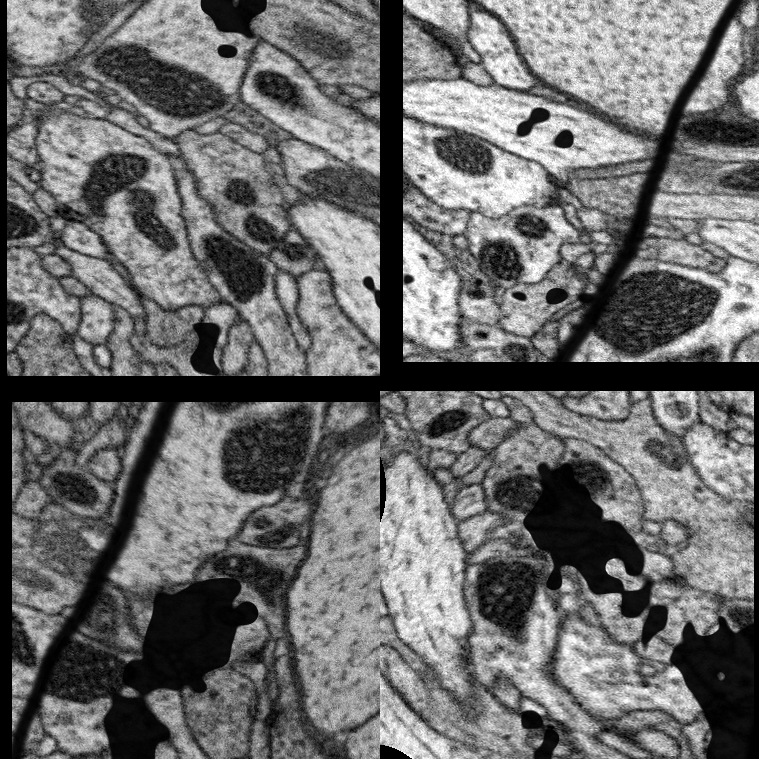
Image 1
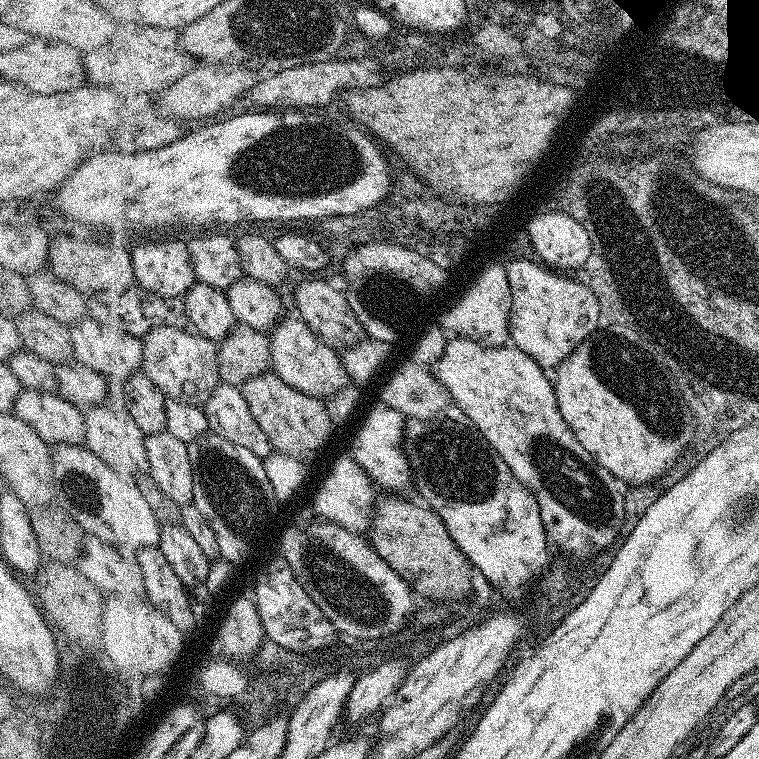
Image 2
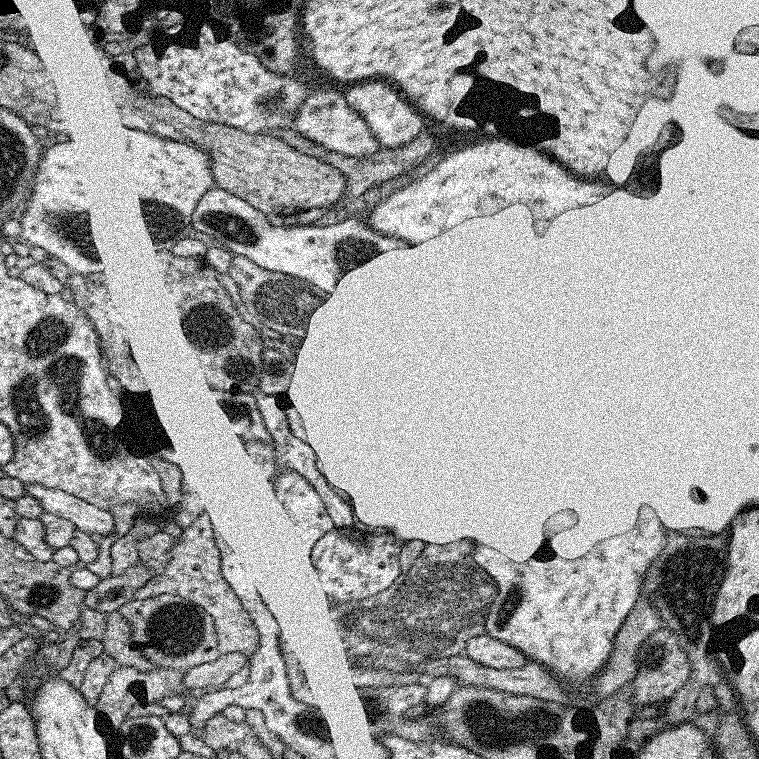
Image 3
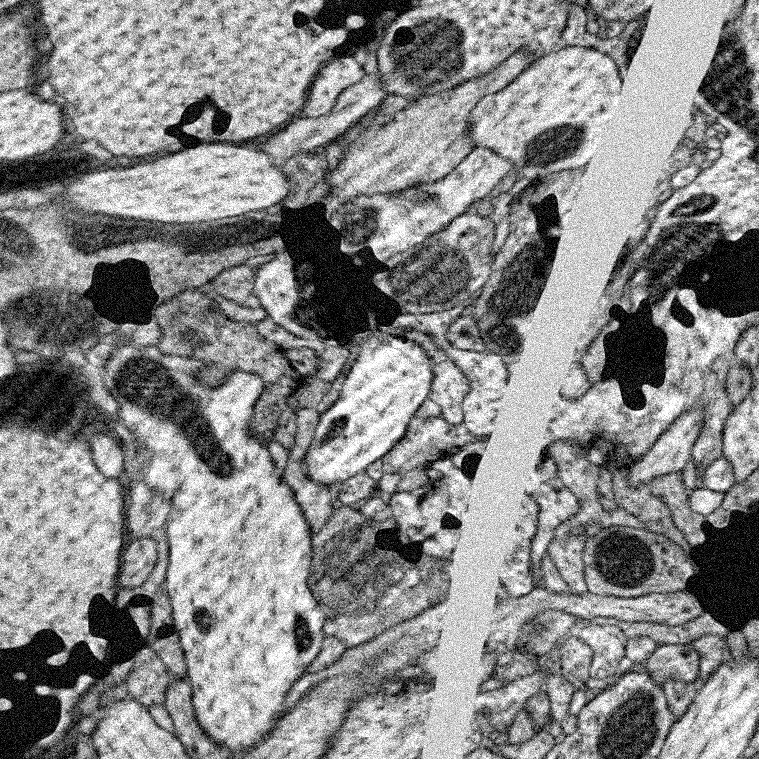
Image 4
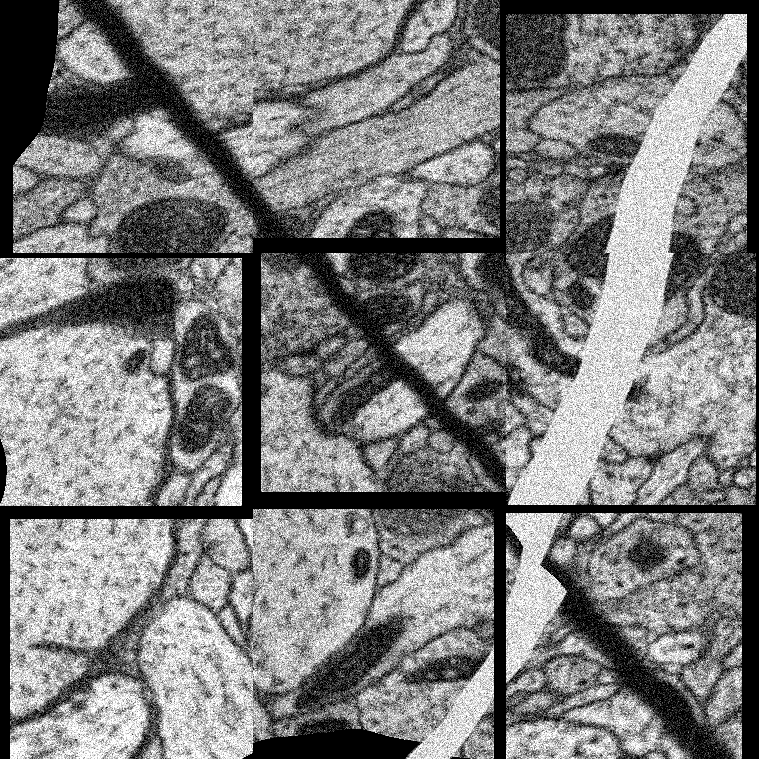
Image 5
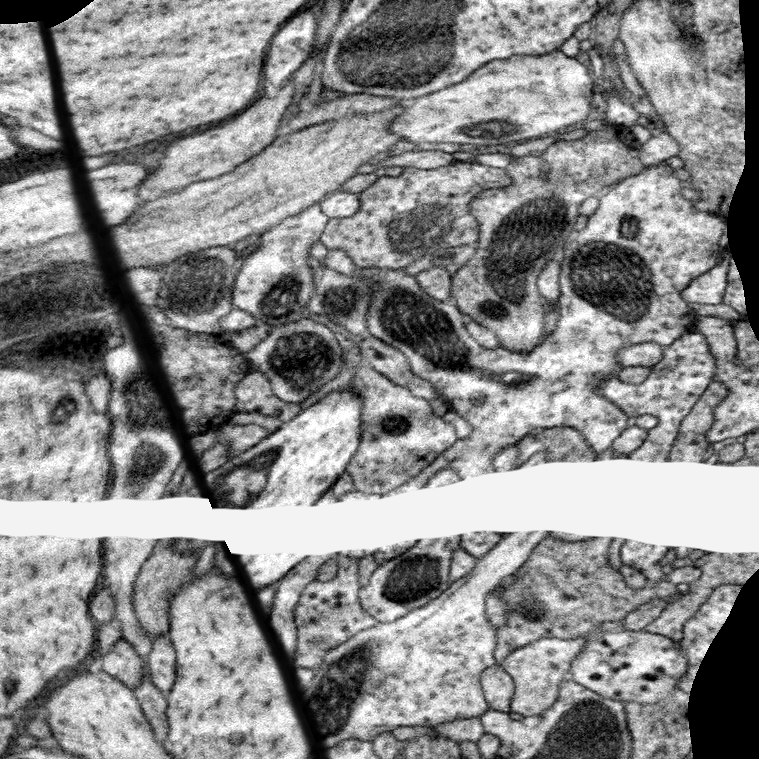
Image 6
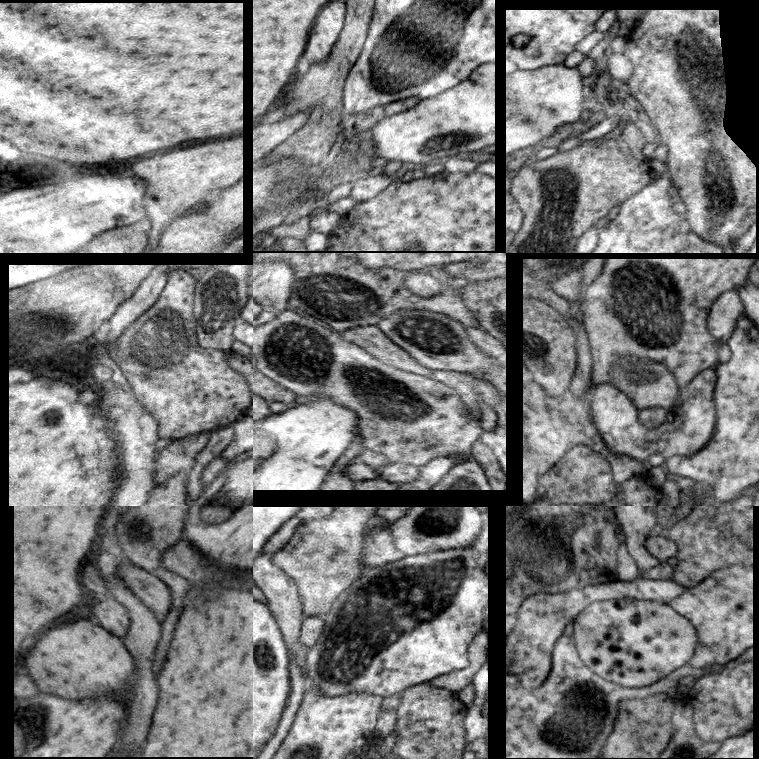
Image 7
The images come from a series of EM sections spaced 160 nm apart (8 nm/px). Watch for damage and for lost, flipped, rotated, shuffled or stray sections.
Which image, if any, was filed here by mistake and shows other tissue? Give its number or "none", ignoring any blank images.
2

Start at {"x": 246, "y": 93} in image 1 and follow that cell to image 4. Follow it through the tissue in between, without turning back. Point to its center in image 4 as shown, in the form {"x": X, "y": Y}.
{"x": 365, "y": 234}

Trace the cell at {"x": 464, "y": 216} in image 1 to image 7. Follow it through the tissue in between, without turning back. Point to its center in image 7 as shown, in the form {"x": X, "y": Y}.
{"x": 438, "y": 229}

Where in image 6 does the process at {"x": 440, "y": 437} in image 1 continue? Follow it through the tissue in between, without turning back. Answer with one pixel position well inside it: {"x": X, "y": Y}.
{"x": 690, "y": 445}

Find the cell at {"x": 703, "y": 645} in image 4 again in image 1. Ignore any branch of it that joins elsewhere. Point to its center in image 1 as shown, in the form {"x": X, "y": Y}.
{"x": 476, "y": 529}

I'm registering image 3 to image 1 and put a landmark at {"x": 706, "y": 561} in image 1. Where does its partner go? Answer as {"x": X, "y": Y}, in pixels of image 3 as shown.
{"x": 277, "y": 679}

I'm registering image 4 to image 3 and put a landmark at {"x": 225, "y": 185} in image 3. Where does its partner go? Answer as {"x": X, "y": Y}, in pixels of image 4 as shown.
{"x": 487, "y": 129}

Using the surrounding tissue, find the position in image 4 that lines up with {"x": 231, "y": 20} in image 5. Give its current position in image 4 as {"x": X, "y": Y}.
{"x": 153, "y": 51}

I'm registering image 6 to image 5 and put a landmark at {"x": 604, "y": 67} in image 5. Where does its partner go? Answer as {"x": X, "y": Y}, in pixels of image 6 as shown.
{"x": 491, "y": 49}

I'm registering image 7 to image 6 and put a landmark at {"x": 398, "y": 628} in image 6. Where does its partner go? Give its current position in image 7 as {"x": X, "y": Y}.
{"x": 415, "y": 567}

